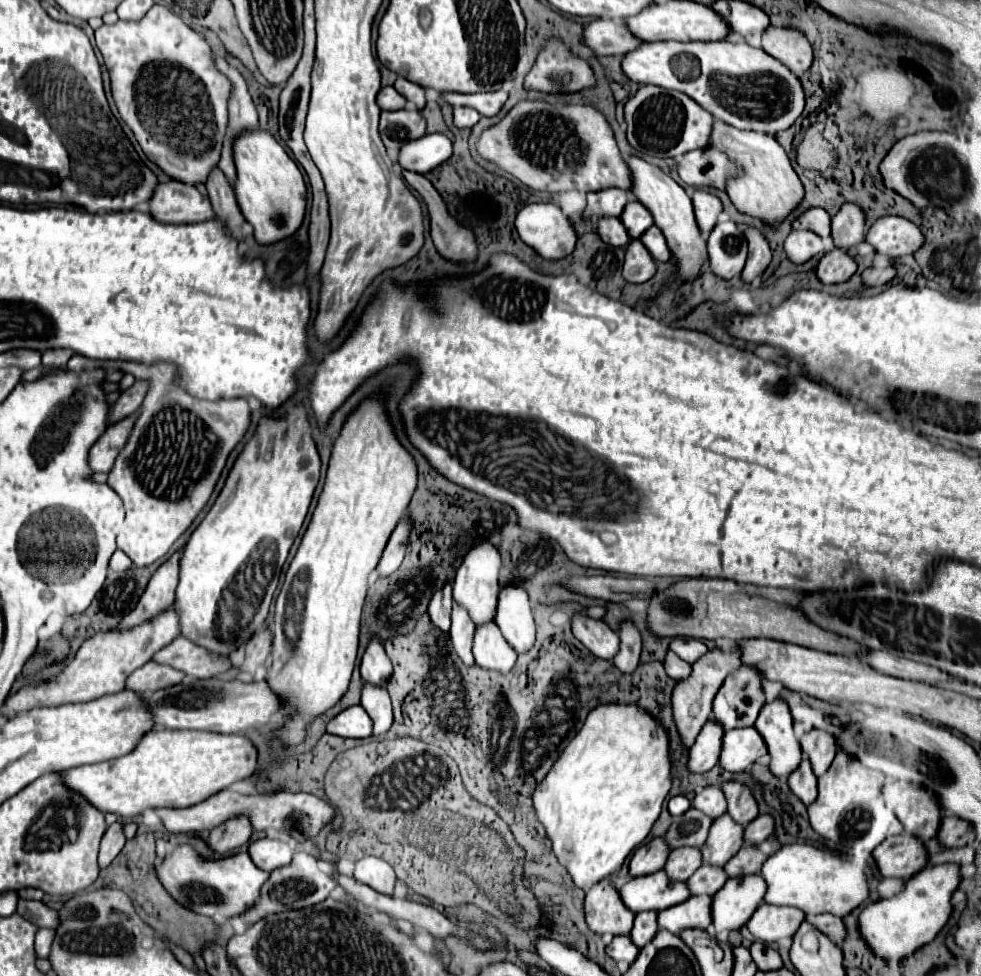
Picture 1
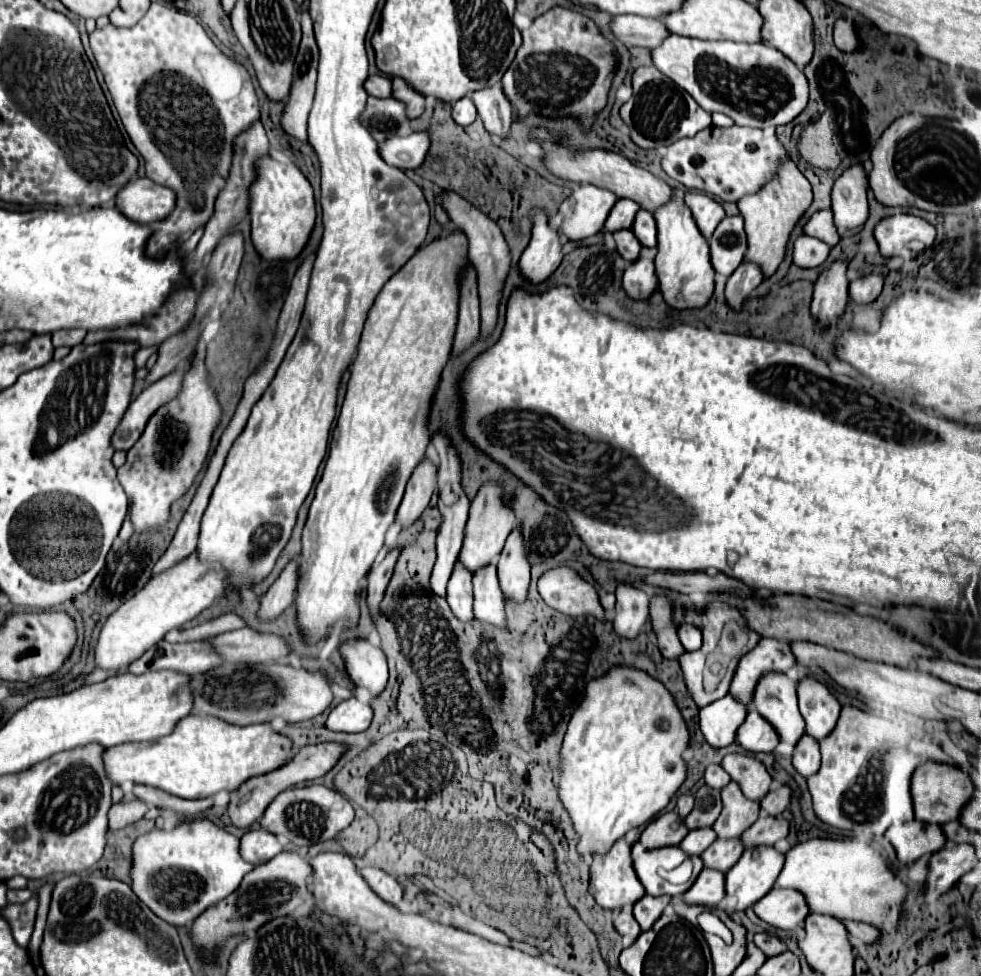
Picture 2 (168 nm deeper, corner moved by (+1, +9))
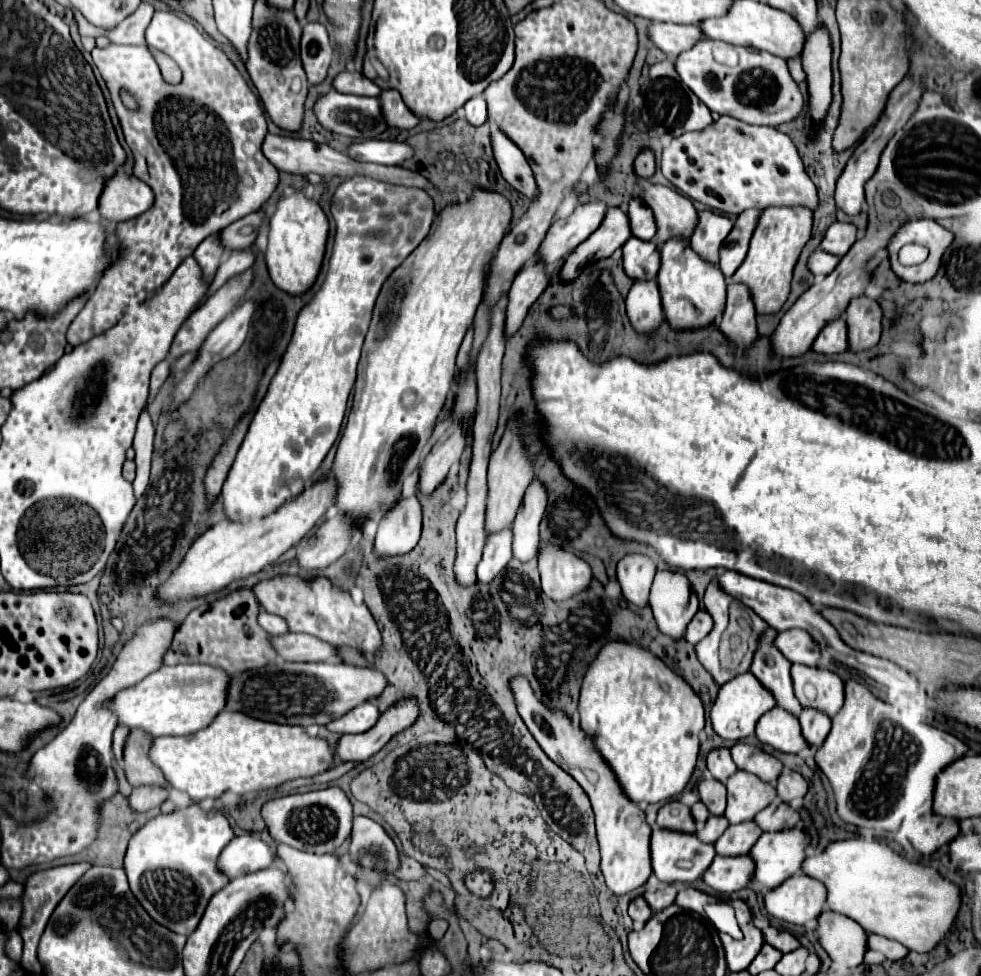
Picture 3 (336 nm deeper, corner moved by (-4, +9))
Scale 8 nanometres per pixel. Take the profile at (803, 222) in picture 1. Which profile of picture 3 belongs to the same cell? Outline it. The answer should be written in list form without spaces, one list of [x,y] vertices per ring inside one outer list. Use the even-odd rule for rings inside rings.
[[[834,222],[826,230],[826,236],[822,240],[822,250],[828,250],[830,254],[836,254],[842,258],[854,242],[856,242],[856,226],[846,222]]]

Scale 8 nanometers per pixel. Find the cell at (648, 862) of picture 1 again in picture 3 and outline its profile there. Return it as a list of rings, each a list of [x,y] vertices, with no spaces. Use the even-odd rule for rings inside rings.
[[[680,800],[666,802],[658,810],[656,822],[664,830],[674,830],[674,832],[684,832],[684,834],[696,832],[696,824],[694,824],[694,818],[690,814],[690,808],[686,804],[682,804]]]

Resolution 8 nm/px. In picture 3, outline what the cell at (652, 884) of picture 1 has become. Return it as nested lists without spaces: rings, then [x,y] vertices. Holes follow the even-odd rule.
[[[656,830],[650,840],[652,870],[662,884],[694,882],[712,864],[716,852],[712,844],[700,842],[694,834],[676,834],[672,830]],[[686,858],[694,862],[692,870],[680,870],[674,866],[676,860]]]

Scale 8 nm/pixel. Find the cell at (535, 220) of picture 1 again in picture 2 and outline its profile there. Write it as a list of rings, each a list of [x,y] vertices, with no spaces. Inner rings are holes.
[[[533,210],[531,214],[535,218],[533,236],[519,258],[519,272],[529,284],[541,284],[557,270],[563,260],[563,252],[559,232],[549,228],[545,212]]]

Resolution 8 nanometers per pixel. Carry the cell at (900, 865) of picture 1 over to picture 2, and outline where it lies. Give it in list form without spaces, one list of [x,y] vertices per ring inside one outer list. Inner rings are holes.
[[[919,820],[893,824],[885,832],[885,838],[889,838],[893,848],[897,850],[897,858],[903,864],[911,864],[925,854],[933,854],[945,844],[945,834],[939,824],[927,824]]]

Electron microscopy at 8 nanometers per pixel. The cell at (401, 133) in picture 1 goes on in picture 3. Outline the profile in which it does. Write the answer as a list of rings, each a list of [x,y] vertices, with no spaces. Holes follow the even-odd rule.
[[[332,90],[316,102],[314,110],[322,126],[360,142],[380,138],[388,128],[382,118],[382,106],[378,98],[352,96]]]

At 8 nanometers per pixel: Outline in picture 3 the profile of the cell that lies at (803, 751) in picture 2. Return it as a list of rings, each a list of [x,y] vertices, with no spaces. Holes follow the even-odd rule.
[[[804,708],[802,714],[798,716],[800,726],[802,726],[802,736],[808,742],[810,748],[818,750],[824,744],[824,736],[828,736],[830,730],[830,720],[826,714],[818,710],[808,710]]]

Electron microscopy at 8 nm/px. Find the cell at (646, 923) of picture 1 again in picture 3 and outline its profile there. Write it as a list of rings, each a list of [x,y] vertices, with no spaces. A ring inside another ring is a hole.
[[[666,886],[666,888],[656,890],[656,892],[646,892],[644,900],[652,908],[652,912],[656,914],[656,912],[660,912],[660,910],[664,910],[664,908],[668,908],[668,906],[674,904],[674,900],[676,900],[676,888],[674,886]]]

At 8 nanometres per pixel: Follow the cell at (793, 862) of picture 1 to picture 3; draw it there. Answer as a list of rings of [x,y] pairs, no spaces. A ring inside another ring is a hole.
[[[852,838],[852,840],[830,842],[820,854],[810,856],[802,862],[802,874],[824,882],[828,890],[826,908],[830,912],[844,914],[856,920],[866,932],[874,932],[884,938],[898,940],[908,950],[916,950],[916,952],[930,952],[940,942],[940,938],[950,930],[960,906],[958,886],[944,880],[932,868],[908,862],[906,858],[898,856],[884,842],[878,842],[878,840],[866,842],[862,838]]]

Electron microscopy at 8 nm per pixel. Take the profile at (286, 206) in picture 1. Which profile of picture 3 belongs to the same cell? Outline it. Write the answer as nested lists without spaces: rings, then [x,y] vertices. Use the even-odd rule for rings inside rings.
[[[294,190],[290,196],[282,194],[274,204],[274,212],[270,216],[270,232],[266,248],[266,264],[274,284],[294,296],[308,290],[318,276],[324,258],[326,238],[328,238],[328,218],[322,212],[320,204],[308,198],[302,190]]]

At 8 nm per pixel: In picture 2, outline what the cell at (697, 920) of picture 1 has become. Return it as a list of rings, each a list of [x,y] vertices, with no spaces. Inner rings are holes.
[[[703,868],[691,890],[687,890],[681,900],[687,904],[701,904],[705,908],[715,908],[725,896],[725,872]]]

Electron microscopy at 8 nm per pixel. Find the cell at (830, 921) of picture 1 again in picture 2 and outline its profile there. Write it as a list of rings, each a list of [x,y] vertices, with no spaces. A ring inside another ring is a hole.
[[[843,922],[843,924],[847,924],[851,940],[859,940],[863,944],[877,944],[881,940],[881,932],[869,924],[863,922]]]

